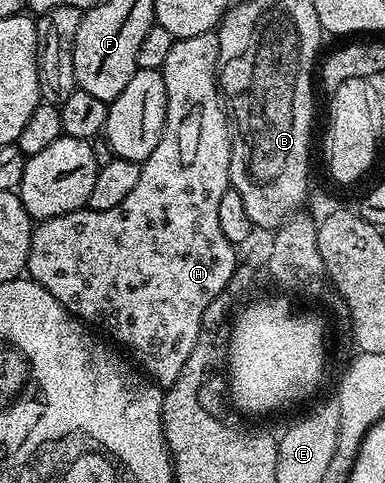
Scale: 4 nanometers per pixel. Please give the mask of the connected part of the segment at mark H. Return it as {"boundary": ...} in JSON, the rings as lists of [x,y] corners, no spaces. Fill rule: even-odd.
{"boundary":[[[212,31],[192,37],[178,38],[173,43],[172,49],[169,50],[169,56],[166,57],[161,70],[167,92],[165,127],[161,131],[161,139],[157,143],[157,147],[153,147],[153,155],[149,155],[149,159],[141,162],[141,179],[137,179],[137,187],[133,187],[133,191],[129,191],[129,195],[125,195],[125,199],[121,199],[121,203],[117,203],[117,207],[109,207],[109,211],[97,211],[84,207],[72,213],[50,217],[48,221],[39,221],[34,226],[27,256],[26,272],[29,274],[30,280],[45,287],[45,291],[49,291],[49,295],[53,295],[53,299],[60,301],[80,321],[96,330],[104,329],[104,331],[99,331],[106,334],[116,346],[126,350],[130,360],[152,381],[163,387],[171,385],[177,379],[177,375],[181,375],[181,367],[185,367],[185,359],[189,359],[189,351],[193,351],[200,333],[205,328],[203,324],[205,307],[209,307],[209,303],[213,303],[213,299],[217,299],[217,295],[226,293],[227,284],[229,279],[233,279],[237,264],[236,246],[231,245],[229,239],[225,239],[225,235],[221,235],[221,223],[217,223],[217,206],[221,203],[221,195],[225,195],[225,191],[231,184],[231,126],[225,106],[219,96],[218,67],[218,32]]]}

